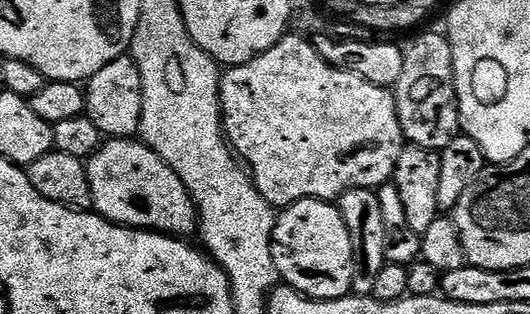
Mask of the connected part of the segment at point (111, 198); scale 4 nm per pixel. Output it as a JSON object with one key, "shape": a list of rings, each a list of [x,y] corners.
{"shape":[[[109,139],[101,143],[86,163],[92,191],[92,208],[111,224],[162,232],[177,238],[191,237],[191,232],[197,231],[196,206],[192,203],[182,178],[178,178],[178,174],[166,166],[166,162],[153,148],[139,139]]]}

